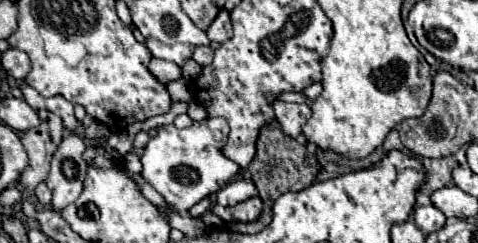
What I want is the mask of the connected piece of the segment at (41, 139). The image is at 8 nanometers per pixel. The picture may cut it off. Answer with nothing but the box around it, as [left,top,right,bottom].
[18,109,64,193]

